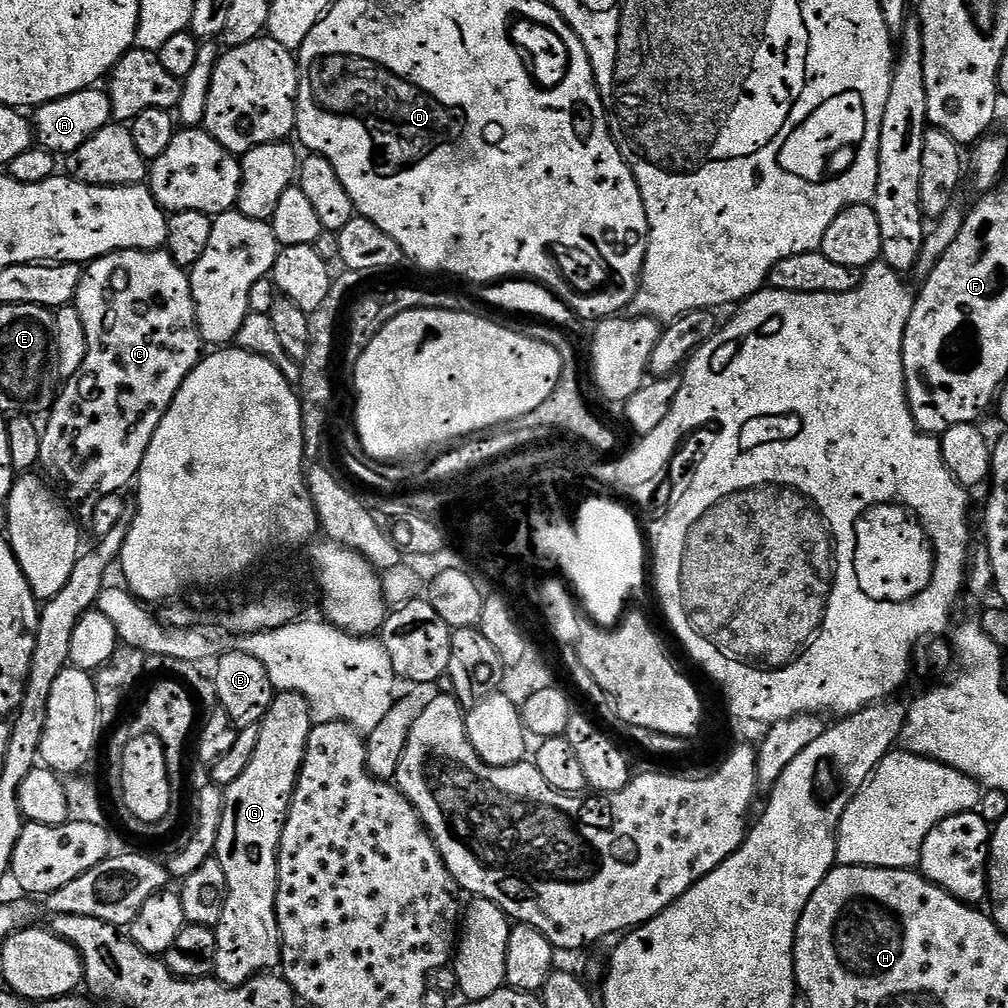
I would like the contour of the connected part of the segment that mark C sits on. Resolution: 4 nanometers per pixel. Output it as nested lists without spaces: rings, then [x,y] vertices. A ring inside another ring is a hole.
[[[128,248],[125,252],[111,252],[108,256],[99,256],[83,269],[80,285],[76,291],[74,306],[82,318],[82,326],[86,326],[88,349],[86,350],[84,364],[80,367],[78,375],[75,378],[69,379],[65,383],[68,384],[65,388],[63,385],[62,391],[57,395],[50,409],[50,415],[47,417],[47,419],[49,418],[48,429],[45,427],[42,432],[40,464],[42,468],[48,471],[49,477],[47,476],[47,479],[73,505],[88,503],[88,505],[91,505],[93,502],[106,498],[110,494],[124,490],[124,487],[128,483],[131,485],[137,479],[140,467],[142,466],[142,458],[154,438],[154,430],[158,430],[158,426],[162,422],[166,410],[174,402],[182,382],[196,369],[197,364],[200,363],[206,345],[200,338],[200,327],[196,321],[196,303],[192,297],[192,282],[189,273],[185,269],[179,268],[173,262],[172,256],[166,250],[139,252],[138,250],[130,250]]]

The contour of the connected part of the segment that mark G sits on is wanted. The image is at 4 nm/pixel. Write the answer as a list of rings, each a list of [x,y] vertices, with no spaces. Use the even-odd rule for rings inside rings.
[[[277,692],[270,702],[270,710],[266,710],[264,719],[258,727],[258,746],[254,748],[254,758],[250,766],[242,772],[238,782],[224,788],[224,809],[222,810],[222,826],[218,830],[216,843],[216,861],[226,873],[226,910],[222,910],[222,918],[214,929],[218,942],[218,958],[216,959],[215,979],[221,980],[229,988],[236,988],[247,980],[261,974],[271,973],[281,967],[282,938],[276,913],[278,898],[278,854],[282,842],[282,830],[288,821],[288,811],[296,783],[300,778],[300,767],[304,762],[307,743],[310,742],[310,730],[314,723],[310,702],[297,692]]]

